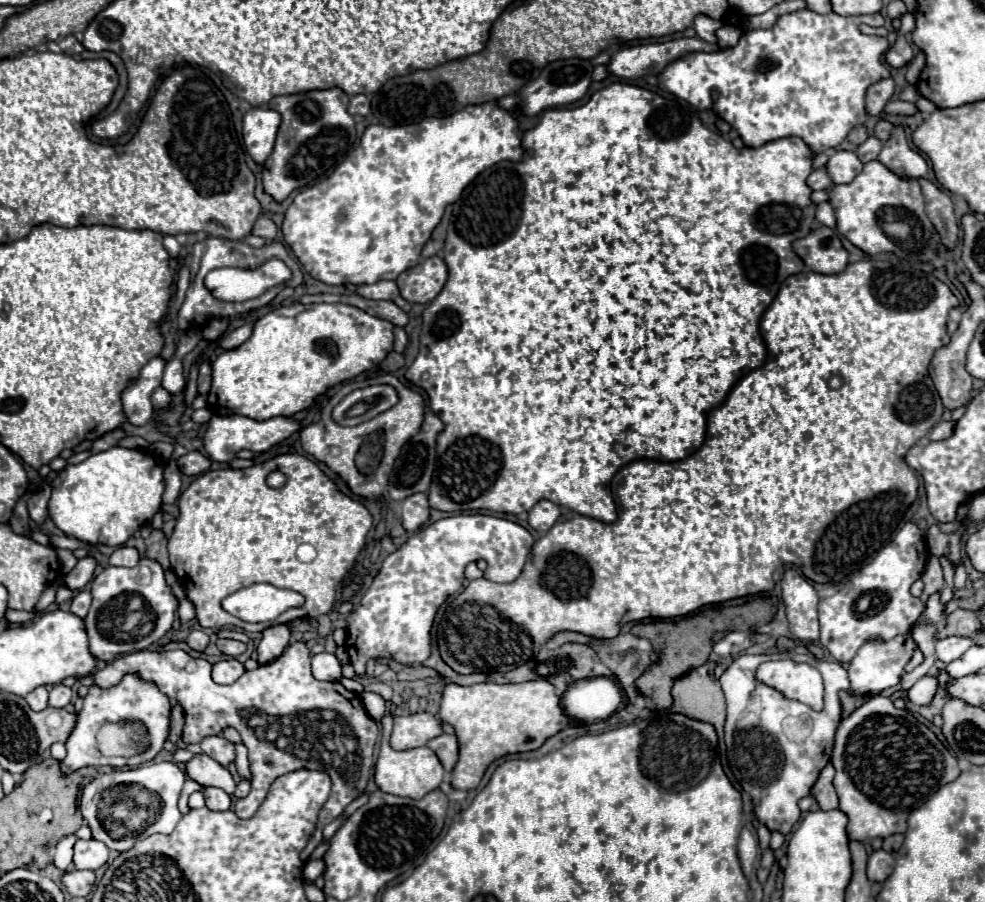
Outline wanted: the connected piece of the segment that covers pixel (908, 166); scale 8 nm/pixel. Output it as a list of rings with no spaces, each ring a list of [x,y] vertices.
[[[894,125],[890,139],[884,141],[878,161],[886,163],[886,167],[890,167],[894,173],[898,173],[902,177],[914,177],[914,179],[928,177],[926,161],[922,159],[920,153],[916,153],[914,149],[908,147],[902,125]]]

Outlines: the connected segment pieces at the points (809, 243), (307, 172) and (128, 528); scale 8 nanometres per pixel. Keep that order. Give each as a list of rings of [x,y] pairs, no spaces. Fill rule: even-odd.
[[[816,223],[806,237],[796,239],[792,249],[816,273],[834,275],[844,271],[848,263],[848,251],[840,241],[838,231],[822,223]]]
[[[338,87],[270,99],[268,107],[280,113],[282,123],[274,151],[264,163],[262,183],[266,193],[270,193],[276,201],[284,201],[298,187],[318,183],[318,179],[330,175],[346,153],[352,151],[356,143],[356,129],[352,115],[346,111],[348,99],[350,97]]]
[[[112,447],[108,451],[90,455],[86,461],[78,465],[66,465],[58,477],[52,481],[52,497],[48,501],[48,517],[54,521],[58,529],[66,535],[94,543],[94,545],[110,545],[118,547],[126,543],[126,539],[140,527],[142,521],[150,519],[162,505],[164,493],[164,477],[162,465],[146,451],[140,449],[124,449]]]

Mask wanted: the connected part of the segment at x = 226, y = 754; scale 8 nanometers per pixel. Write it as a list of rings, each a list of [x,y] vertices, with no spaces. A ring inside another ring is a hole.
[[[210,735],[210,737],[202,739],[200,745],[208,757],[212,757],[214,761],[218,761],[224,767],[234,761],[234,745],[220,735]]]

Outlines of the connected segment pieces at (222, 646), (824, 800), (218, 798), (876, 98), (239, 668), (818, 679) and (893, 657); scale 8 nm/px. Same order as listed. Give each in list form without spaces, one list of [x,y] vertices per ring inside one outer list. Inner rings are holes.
[[[218,639],[218,641],[216,641],[216,647],[218,647],[224,655],[228,655],[228,657],[238,657],[238,655],[242,655],[242,653],[246,651],[246,645],[244,645],[244,643],[232,641],[232,639]]]
[[[828,763],[812,787],[812,793],[814,793],[820,809],[824,809],[824,811],[838,809],[838,797],[832,787],[832,777],[834,777],[834,767],[832,767],[832,763]]]
[[[204,787],[202,793],[206,797],[206,807],[210,807],[212,811],[226,811],[232,805],[230,795],[218,787]]]
[[[890,77],[870,85],[866,91],[866,113],[878,117],[892,95],[894,95],[894,81]]]
[[[222,659],[214,665],[212,669],[212,679],[220,685],[230,685],[234,683],[236,679],[240,679],[244,675],[244,665],[236,659]]]
[[[768,661],[758,667],[758,679],[786,697],[806,703],[814,711],[822,707],[822,675],[806,663]]]
[[[912,631],[896,635],[890,641],[872,639],[872,645],[864,643],[852,659],[852,695],[878,695],[880,691],[898,685],[900,677],[904,675],[904,667],[908,665],[916,649],[918,645],[912,637]]]

